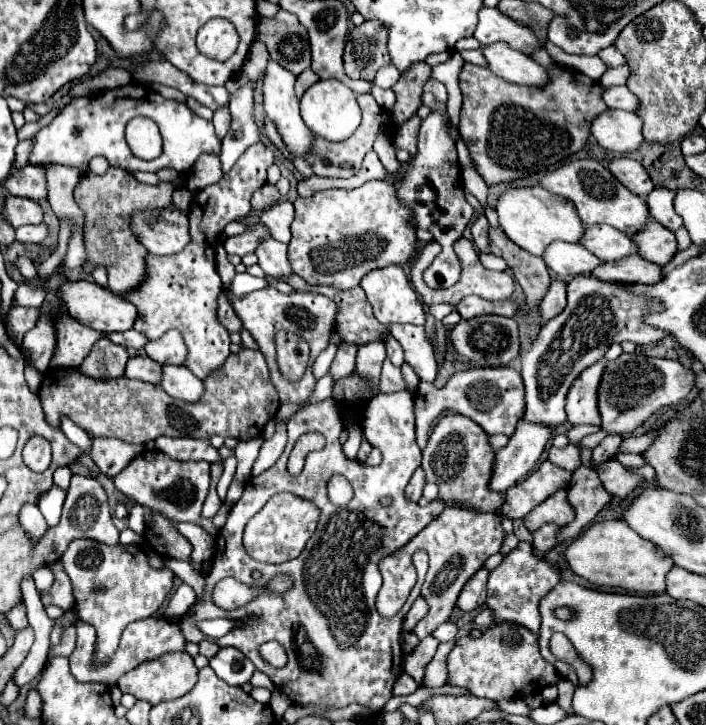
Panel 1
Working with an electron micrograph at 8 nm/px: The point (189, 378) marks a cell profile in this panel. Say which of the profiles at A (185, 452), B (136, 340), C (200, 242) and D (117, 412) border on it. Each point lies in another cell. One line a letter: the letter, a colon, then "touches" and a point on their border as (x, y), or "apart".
A: apart
B: apart
C: touches (193, 373)
D: touches (182, 399)

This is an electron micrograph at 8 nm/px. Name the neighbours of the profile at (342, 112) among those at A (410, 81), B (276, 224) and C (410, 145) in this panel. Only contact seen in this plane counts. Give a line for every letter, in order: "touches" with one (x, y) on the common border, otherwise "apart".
A: apart
B: apart
C: apart

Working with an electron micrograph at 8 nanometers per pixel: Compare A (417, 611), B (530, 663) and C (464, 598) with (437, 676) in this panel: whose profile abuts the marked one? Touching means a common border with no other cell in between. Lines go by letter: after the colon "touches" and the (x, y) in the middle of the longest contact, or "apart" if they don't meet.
A: apart
B: touches (446, 659)
C: apart

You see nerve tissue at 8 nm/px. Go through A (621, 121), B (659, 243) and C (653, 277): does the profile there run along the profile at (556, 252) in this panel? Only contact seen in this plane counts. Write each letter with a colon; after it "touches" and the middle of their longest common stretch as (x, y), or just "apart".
A: apart
B: apart
C: touches (596, 267)

